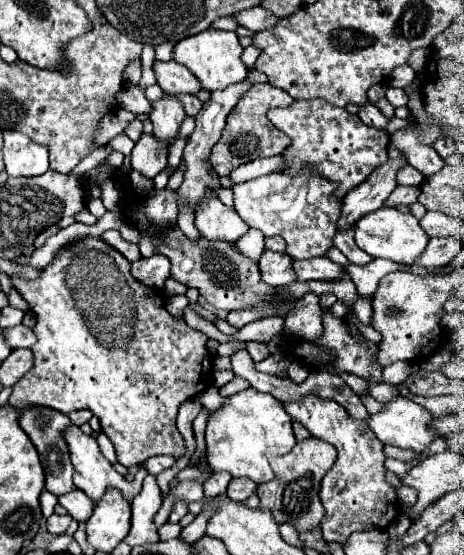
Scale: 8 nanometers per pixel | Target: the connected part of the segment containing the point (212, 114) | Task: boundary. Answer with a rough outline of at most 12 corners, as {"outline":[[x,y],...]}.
{"outline":[[249,80],[211,92],[195,116],[183,162],[179,202],[193,210],[201,196],[217,196],[211,186],[209,152],[221,138],[229,112]]}

